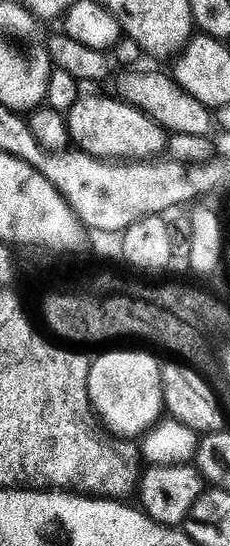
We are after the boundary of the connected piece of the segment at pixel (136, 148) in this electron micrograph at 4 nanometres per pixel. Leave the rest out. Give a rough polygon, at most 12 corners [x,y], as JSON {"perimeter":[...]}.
{"perimeter":[[79,95],[71,141],[110,162],[150,162],[168,144],[121,98]]}

